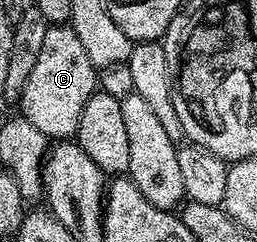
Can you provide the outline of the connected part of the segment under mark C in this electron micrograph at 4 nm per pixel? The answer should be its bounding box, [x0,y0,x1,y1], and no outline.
[21,25,97,140]

